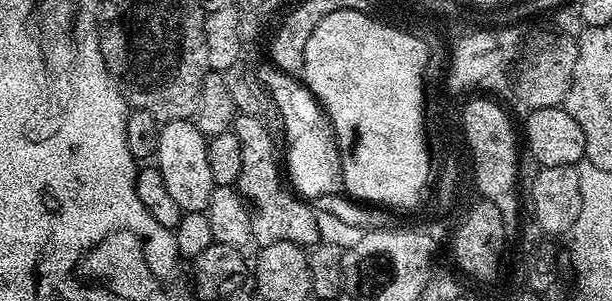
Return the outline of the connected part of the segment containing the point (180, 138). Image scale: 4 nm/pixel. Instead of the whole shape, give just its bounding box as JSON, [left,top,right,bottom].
[153,120,216,213]

